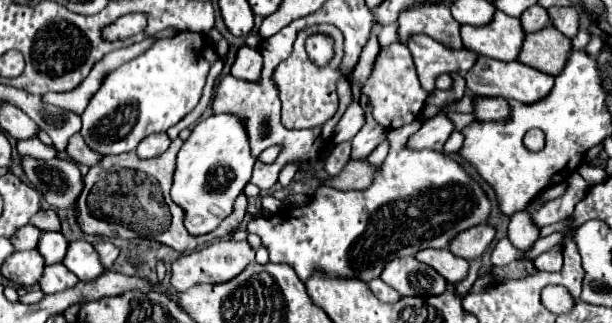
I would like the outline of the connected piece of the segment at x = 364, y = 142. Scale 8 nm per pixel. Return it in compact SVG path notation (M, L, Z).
M364 95L360 97L360 105L362 105L364 111L366 111L366 123L364 123L364 127L358 131L358 135L352 139L352 153L350 153L352 159L366 159L366 157L386 139L386 129L380 127L380 125L372 119L370 105L368 105L368 99L366 99Z

